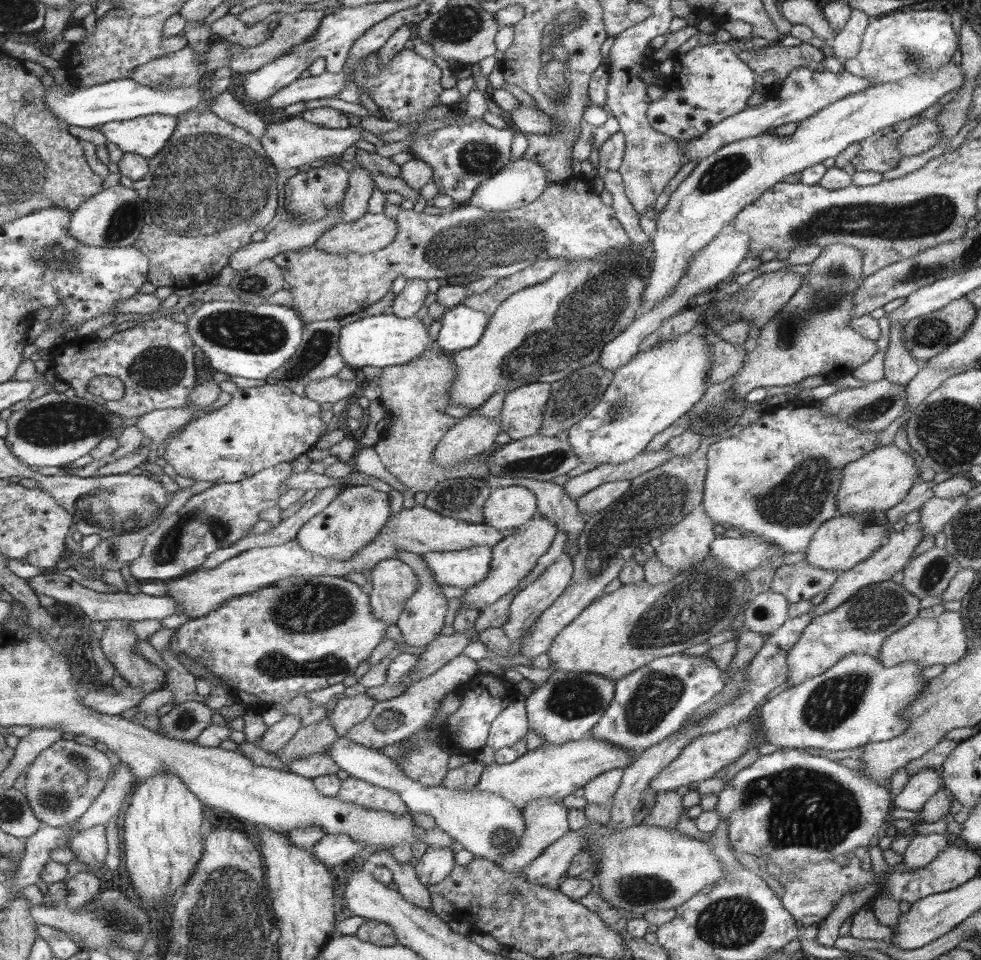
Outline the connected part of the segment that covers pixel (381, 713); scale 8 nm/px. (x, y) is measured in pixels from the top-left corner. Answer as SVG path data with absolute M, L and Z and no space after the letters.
M463 653L430 676L413 682L400 696L396 695L388 700L376 701L369 718L351 727L346 737L358 744L365 745L366 748L373 749L381 749L388 744L396 744L396 742L407 739L431 722L441 700L449 692L481 672L476 661Z

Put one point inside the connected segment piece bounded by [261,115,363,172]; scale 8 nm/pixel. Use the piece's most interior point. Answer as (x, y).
(294, 142)

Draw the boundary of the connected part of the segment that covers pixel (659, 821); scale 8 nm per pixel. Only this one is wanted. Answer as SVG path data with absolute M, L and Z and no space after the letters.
M666 791L656 795L654 806L643 822L649 825L660 825L662 828L676 828L683 811L682 797L675 791Z

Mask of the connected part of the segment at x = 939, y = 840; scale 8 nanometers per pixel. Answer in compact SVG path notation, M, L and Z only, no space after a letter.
M950 833L945 834L914 834L903 856L903 868L916 870L930 864L954 838Z

